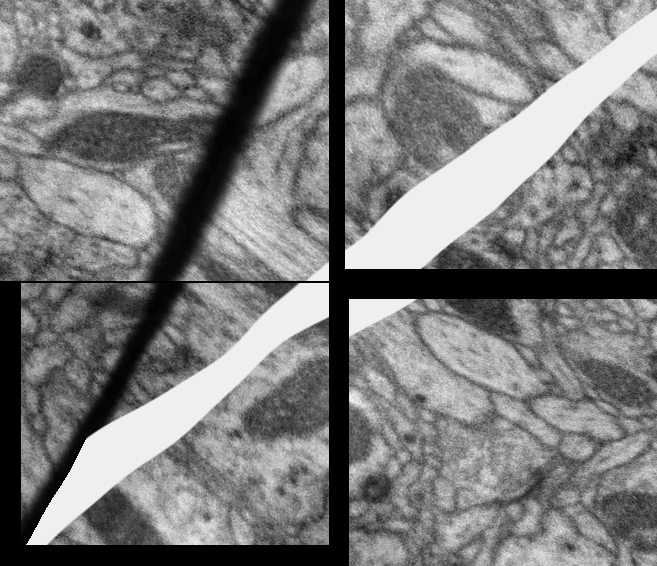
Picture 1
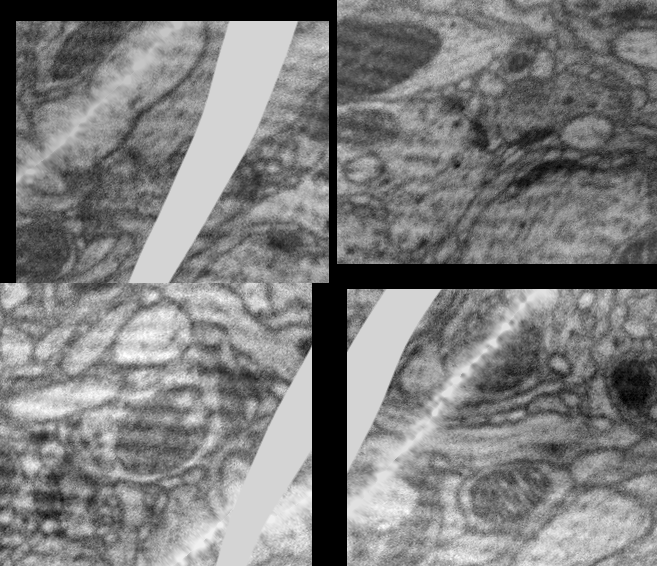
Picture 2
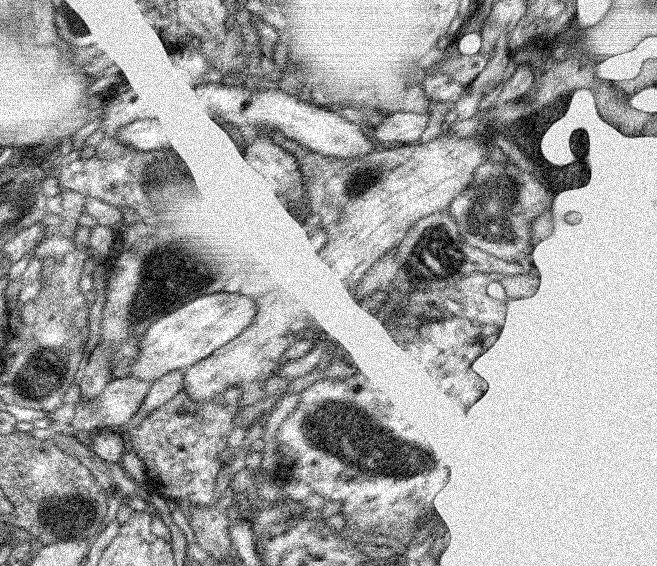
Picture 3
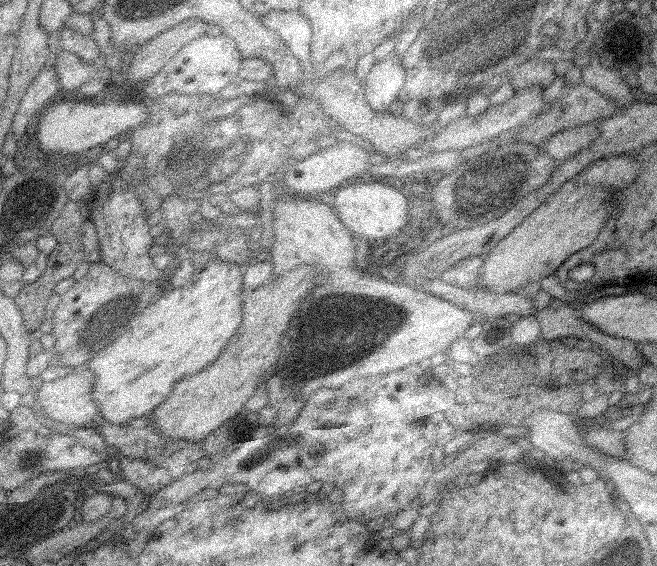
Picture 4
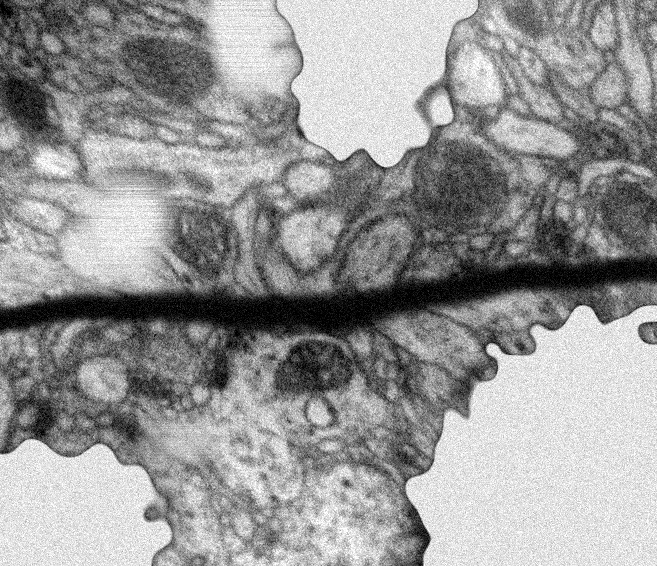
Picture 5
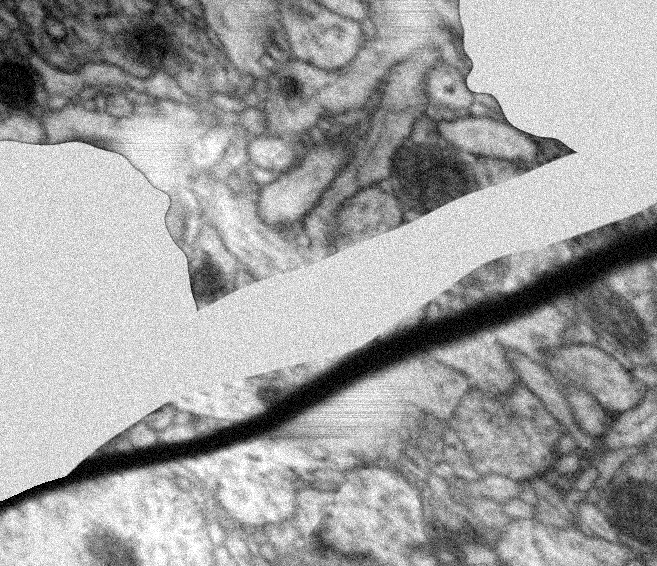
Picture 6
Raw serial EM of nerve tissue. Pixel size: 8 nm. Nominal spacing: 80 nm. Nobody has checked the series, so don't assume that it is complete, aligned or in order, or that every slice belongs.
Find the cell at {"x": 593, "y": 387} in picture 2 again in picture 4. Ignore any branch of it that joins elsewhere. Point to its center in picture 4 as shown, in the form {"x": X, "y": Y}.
{"x": 606, "y": 82}

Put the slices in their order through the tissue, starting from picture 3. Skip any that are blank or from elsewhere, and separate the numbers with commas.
3, 1, 6, 5, 2, 4

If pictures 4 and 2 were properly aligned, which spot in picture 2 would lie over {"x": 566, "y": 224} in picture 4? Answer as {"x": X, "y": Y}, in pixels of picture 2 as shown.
{"x": 587, "y": 533}

